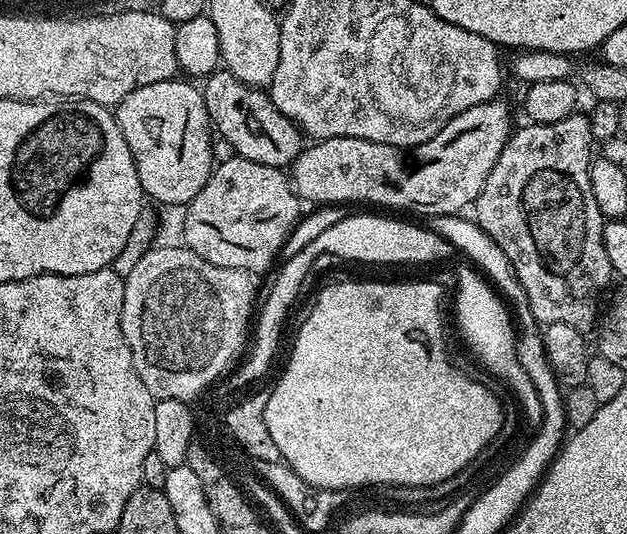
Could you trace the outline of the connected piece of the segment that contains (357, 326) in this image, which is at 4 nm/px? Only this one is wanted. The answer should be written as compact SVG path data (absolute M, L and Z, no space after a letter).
M332 283L322 288L312 312L305 317L296 335L292 356L266 401L266 429L270 429L270 437L274 437L274 445L278 445L281 460L292 467L302 481L319 487L324 493L344 491L347 487L403 489L438 485L478 459L479 454L501 434L500 426L503 423L504 407L499 397L486 384L463 375L448 356L448 343L444 340L444 315L440 312L440 287L436 283Z

